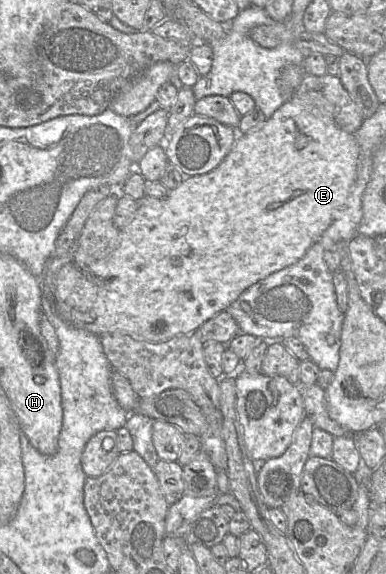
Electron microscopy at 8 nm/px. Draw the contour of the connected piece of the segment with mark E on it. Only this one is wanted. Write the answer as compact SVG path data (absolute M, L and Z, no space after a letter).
M290 98L257 129L246 134L238 134L230 152L214 170L202 175L185 177L182 183L170 190L165 198L145 195L142 200L138 200L135 216L120 229L118 247L106 258L96 260L77 247L66 254L58 256L53 254L40 277L42 294L44 293L44 297L51 300L55 313L62 320L97 336L116 332L129 335L138 341L160 343L180 335L190 334L218 313L226 311L248 287L272 273L295 264L303 258L314 243L320 241L324 232L336 219L337 212L344 206L354 186L359 155L360 147L355 134L340 129L331 118L324 116L316 107Z

